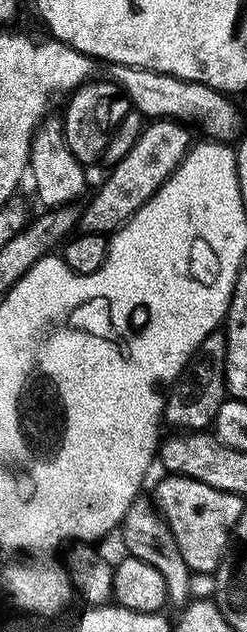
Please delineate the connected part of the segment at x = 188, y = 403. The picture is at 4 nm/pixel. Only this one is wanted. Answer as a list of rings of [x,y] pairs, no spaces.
[[[216,331],[205,339],[198,351],[191,357],[178,380],[167,395],[164,420],[178,432],[204,432],[208,430],[227,399],[227,355],[228,343],[224,332]]]

